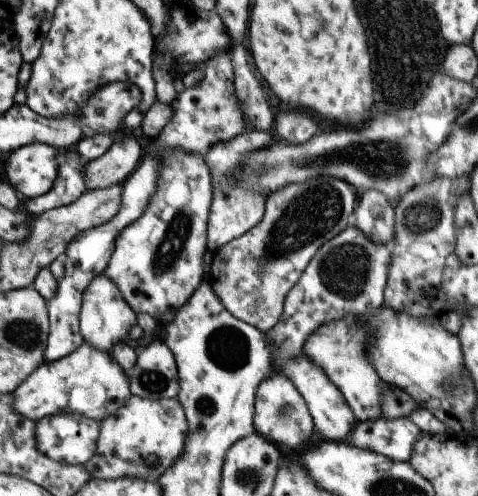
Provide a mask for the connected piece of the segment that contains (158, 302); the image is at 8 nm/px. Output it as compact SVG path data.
M163 148L158 159L156 189L142 215L129 223L115 239L110 259L102 272L115 283L122 299L134 313L148 314L154 321L179 310L204 279L202 256L206 251L206 222L212 199L210 176L200 154Z

